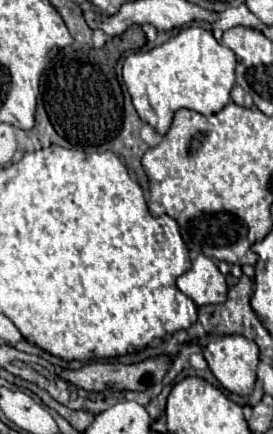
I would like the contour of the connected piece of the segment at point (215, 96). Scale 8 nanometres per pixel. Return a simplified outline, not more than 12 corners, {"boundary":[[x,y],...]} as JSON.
{"boundary":[[190,25],[126,57],[140,119],[230,103],[234,51]]}

